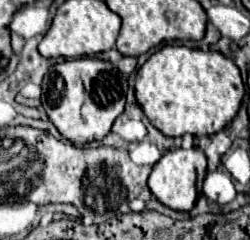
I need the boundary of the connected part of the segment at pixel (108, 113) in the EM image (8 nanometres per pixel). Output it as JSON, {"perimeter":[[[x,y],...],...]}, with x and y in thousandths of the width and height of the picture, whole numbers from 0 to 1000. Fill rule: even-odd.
{"perimeter":[[[304,242],[224,267],[168,342],[168,442],[240,542],[248,575],[288,600],[360,600],[408,583],[504,433],[512,342],[440,258],[400,242]]]}

